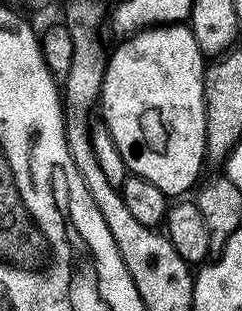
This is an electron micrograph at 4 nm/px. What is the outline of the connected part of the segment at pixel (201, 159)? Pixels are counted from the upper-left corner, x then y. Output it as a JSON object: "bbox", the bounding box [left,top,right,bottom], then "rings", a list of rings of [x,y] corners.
{"bbox":[100,26,207,198],"rings":[[[186,26],[143,28],[119,44],[122,45],[109,57],[102,83],[100,116],[102,112],[106,119],[104,127],[112,134],[120,158],[124,158],[133,175],[152,182],[152,186],[160,186],[166,196],[177,198],[199,183],[202,164],[207,163],[203,49],[198,48],[196,38]]]}

